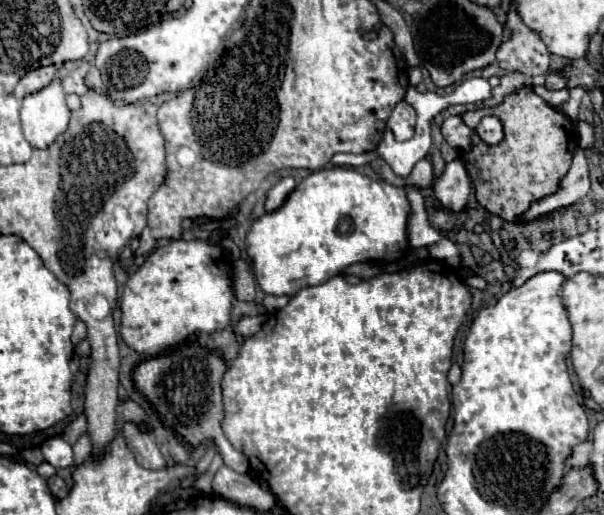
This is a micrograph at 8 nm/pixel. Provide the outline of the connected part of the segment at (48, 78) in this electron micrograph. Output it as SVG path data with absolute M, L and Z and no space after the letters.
M44 66L44 68L36 68L32 72L28 72L20 84L16 86L16 96L24 98L28 94L34 94L38 90L42 90L44 86L48 86L54 78L58 76L58 68L56 66Z

